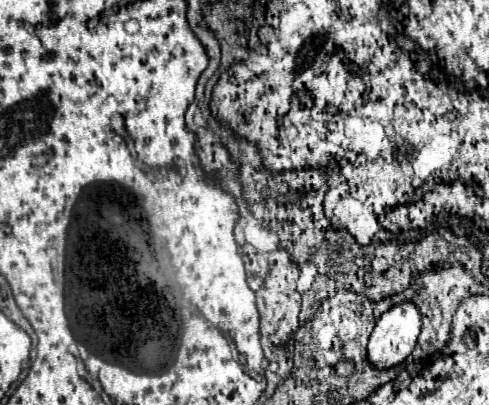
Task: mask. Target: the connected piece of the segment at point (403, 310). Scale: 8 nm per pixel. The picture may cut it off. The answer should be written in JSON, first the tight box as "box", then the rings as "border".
{"box":[368,302,420,370],"border":[[[404,302],[382,314],[368,340],[368,360],[374,368],[388,370],[404,362],[420,334],[420,312],[416,304]]]}

